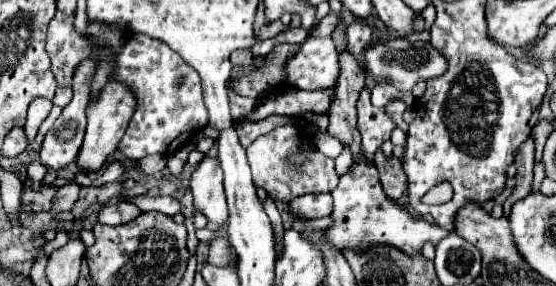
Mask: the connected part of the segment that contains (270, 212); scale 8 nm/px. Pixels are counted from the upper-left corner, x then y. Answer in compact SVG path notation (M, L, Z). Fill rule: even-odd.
M269 196L264 202L263 207L265 209L266 214L268 215L274 232L275 232L275 240L277 248L283 248L283 236L285 229L283 227L281 215L276 207L275 201Z

